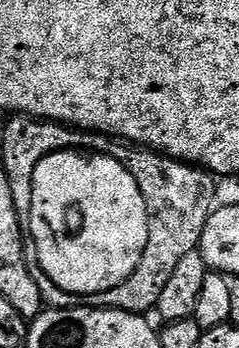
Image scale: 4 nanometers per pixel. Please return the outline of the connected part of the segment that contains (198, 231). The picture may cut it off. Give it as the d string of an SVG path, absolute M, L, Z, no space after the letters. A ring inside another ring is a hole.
M128 144L123 148L124 166L130 172L130 176L138 180L138 188L142 188L142 196L146 200L146 248L142 252L138 268L134 268L127 280L101 294L87 295L86 302L93 310L121 310L127 314L144 316L155 311L158 296L162 296L162 291L166 289L166 283L174 273L174 267L183 258L190 256L190 252L199 250L206 220L210 220L213 210L218 205L217 179L199 166L194 166L190 162L179 162L176 158L158 154L143 146Z

